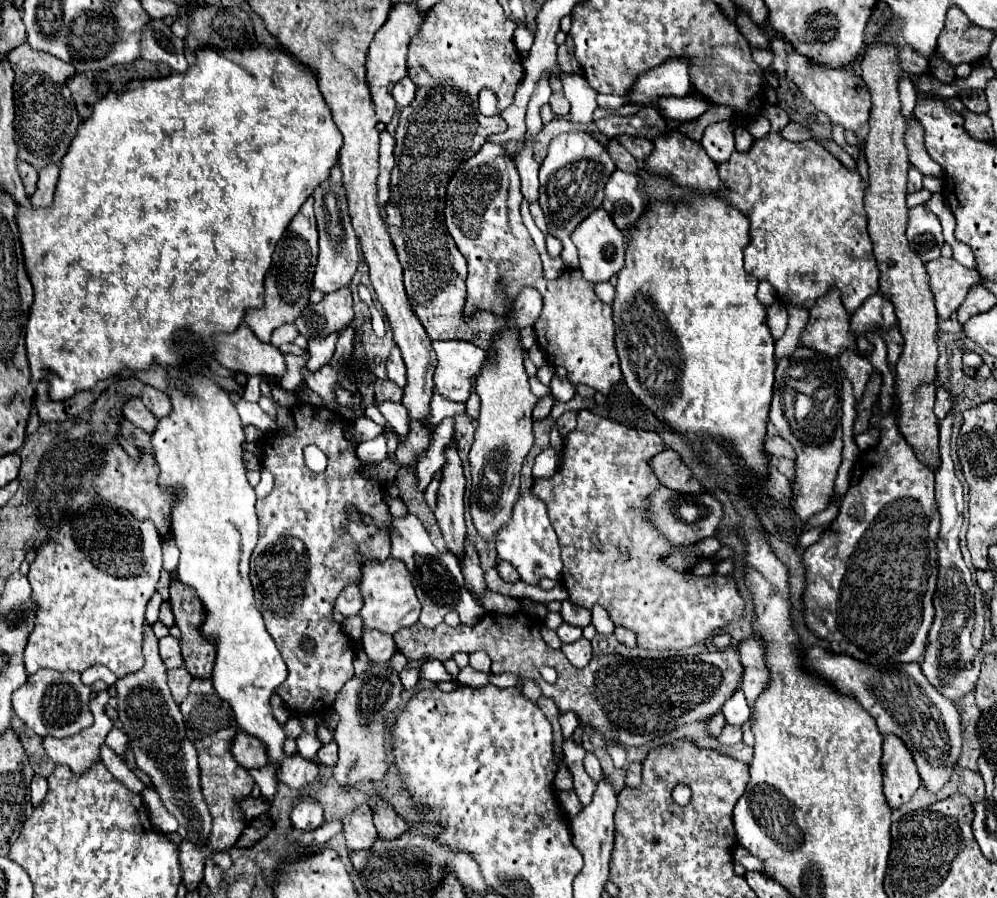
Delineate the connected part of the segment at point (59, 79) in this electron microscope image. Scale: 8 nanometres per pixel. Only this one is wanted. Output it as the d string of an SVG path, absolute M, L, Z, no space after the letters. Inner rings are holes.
M28 43L12 49L8 55L12 69L16 73L14 81L14 103L16 103L16 121L14 121L14 141L18 145L18 159L30 163L36 169L44 169L52 163L60 163L66 155L72 137L76 135L76 127L80 125L80 117L76 111L76 103L68 91L66 79L70 79L76 69L54 55L32 51Z

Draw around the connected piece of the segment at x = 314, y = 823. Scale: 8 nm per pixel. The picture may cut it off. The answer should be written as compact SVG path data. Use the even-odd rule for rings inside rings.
M308 797L308 799L302 799L294 807L290 819L292 819L292 825L296 829L302 829L302 831L316 829L316 827L320 827L324 823L324 811L322 811L322 805L316 799Z

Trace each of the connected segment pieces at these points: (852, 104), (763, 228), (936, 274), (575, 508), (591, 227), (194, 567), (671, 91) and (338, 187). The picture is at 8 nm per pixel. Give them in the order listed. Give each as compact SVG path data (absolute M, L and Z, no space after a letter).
M792 51L786 55L786 77L792 79L806 95L806 99L810 99L820 111L824 111L832 123L840 123L846 131L854 131L860 139L868 135L872 101L870 91L858 73L850 69L834 69L828 65L822 67L822 63L812 63L808 57Z
M764 103L762 115L772 123L770 133L764 139L756 139L746 153L732 153L728 161L720 163L720 179L728 185L722 197L750 219L750 245L744 249L744 267L760 281L768 281L782 303L796 303L810 309L818 297L828 293L836 285L842 293L844 307L852 313L864 299L878 291L878 263L872 251L872 241L864 221L864 181L856 169L846 169L832 153L828 153L816 141L792 143L780 135L790 123L788 113L782 107Z
M946 257L930 261L926 273L939 319L949 318L962 305L970 287L978 283L978 271L966 269L956 259Z
M592 411L578 413L578 425L564 443L564 463L552 479L538 479L534 483L534 495L544 499L554 531L562 549L562 583L570 593L570 601L580 607L592 609L594 603L602 605L616 625L624 625L638 635L638 645L648 651L684 649L694 643L702 643L714 629L740 619L744 611L744 599L740 597L732 577L696 577L692 573L680 573L666 567L660 557L668 555L674 547L662 539L660 531L646 519L646 497L660 487L648 461L652 455L664 451L666 445L654 431L626 427L616 421L608 421Z
M598 207L592 215L588 215L572 233L572 241L578 247L578 255L580 255L580 269L584 273L584 279L592 281L592 283L600 283L600 281L608 281L612 275L616 275L622 265L624 265L624 251L626 251L626 241L624 241L624 233L614 225L612 217Z
M182 369L182 371L178 373L178 377L174 377L174 381L170 381L170 383L176 383L176 385L170 385L170 387L168 387L168 397L170 397L170 401L172 401L172 413L166 415L166 417L162 417L162 419L158 421L156 431L152 433L152 447L154 447L156 461L158 461L158 465L160 465L160 485L162 485L162 487L178 487L178 489L180 489L180 491L178 491L178 497L182 497L182 499L180 499L180 501L174 505L174 509L172 509L172 537L174 537L178 549L182 551L180 563L178 563L178 577L180 577L182 583L186 583L186 585L190 585L192 589L196 589L196 593L198 593L198 597L200 597L200 601L204 603L204 609L206 609L206 621L204 621L204 625L202 625L202 635L204 635L206 639L214 639L214 641L216 641L216 647L218 647L216 665L214 665L214 671L212 671L214 691L216 691L216 695L220 695L220 699L224 699L224 701L230 703L230 707L232 707L232 711L234 711L234 715L236 715L238 727L240 727L242 731L254 735L254 737L260 737L260 739L268 745L270 761L272 761L272 763L280 763L278 781L286 783L286 785L292 787L292 789L300 789L300 787L308 785L310 781L316 781L316 779L318 779L318 767L316 767L314 763L302 759L300 755L294 755L294 757L290 757L290 759L284 755L282 745L284 745L284 741L286 741L286 735L284 735L284 729L280 727L280 723L274 719L272 709L270 709L270 697L272 697L274 689L286 679L286 663L284 663L284 659L282 659L282 655L280 655L276 643L272 641L272 637L268 635L268 631L266 631L266 627L264 627L264 619L262 619L262 613L256 609L256 603L254 603L254 589L252 589L252 583L250 583L250 567L248 567L248 563L250 563L250 555L252 555L252 551L254 551L254 547L256 547L256 539L258 539L258 517L256 517L256 511L254 511L254 503L256 503L254 487L248 483L246 475L240 475L240 445L244 443L244 429L242 429L242 425L240 425L238 411L236 411L234 403L230 401L228 393L226 393L216 381L212 381L210 377L206 377L206 375L202 375L202 373L194 373L194 375L192 375L192 373L186 373L186 371Z
M668 59L668 63L640 75L636 87L630 91L636 95L636 105L650 101L652 97L684 97L690 87L690 63L684 59Z
M334 167L330 179L324 181L314 191L314 199L316 199L316 219L318 219L318 233L320 233L320 253L318 253L318 265L316 265L312 285L314 285L314 289L318 289L322 293L332 293L340 287L346 287L352 281L356 267L360 263L358 237L350 223L340 167Z

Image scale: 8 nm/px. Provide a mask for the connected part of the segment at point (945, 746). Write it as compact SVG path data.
M826 645L806 649L806 667L820 673L844 693L856 695L866 711L876 719L880 733L894 733L904 739L918 765L918 773L930 791L940 791L960 757L960 715L950 699L940 695L924 677L920 663L870 665L844 653L834 653Z

